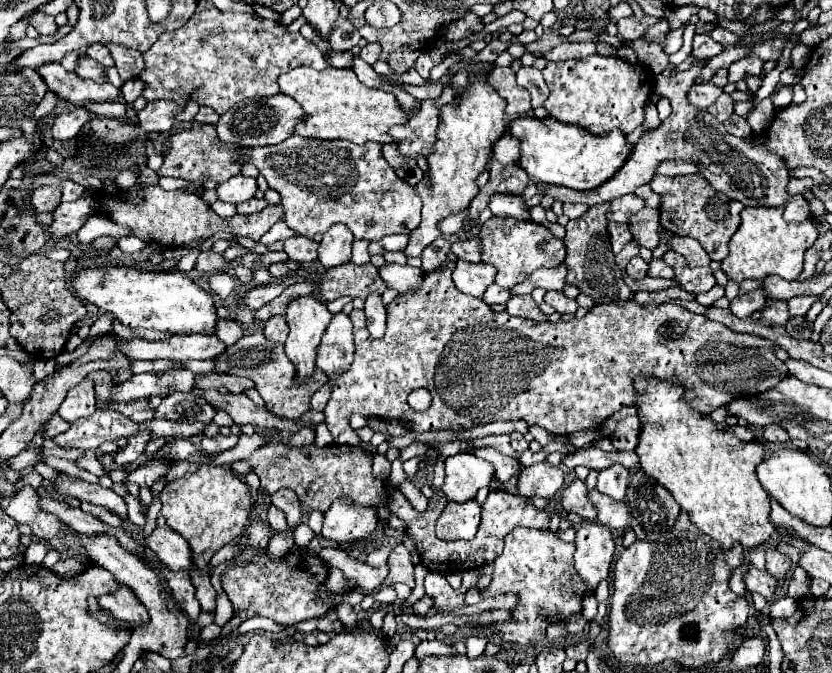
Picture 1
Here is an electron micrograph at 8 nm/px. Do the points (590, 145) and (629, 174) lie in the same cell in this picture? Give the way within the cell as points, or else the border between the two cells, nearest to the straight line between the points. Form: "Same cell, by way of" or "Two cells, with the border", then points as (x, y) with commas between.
Two cells, with the border (585, 191), (594, 190), (602, 186), (607, 180), (611, 180), (619, 172), (620, 167), (623, 167), (624, 163), (627, 162), (634, 150), (634, 146)

